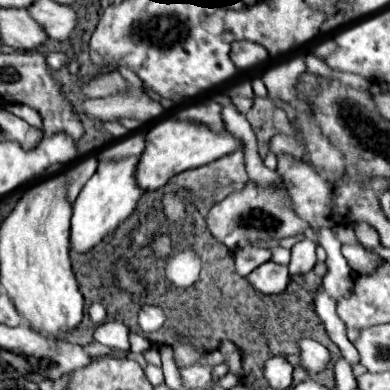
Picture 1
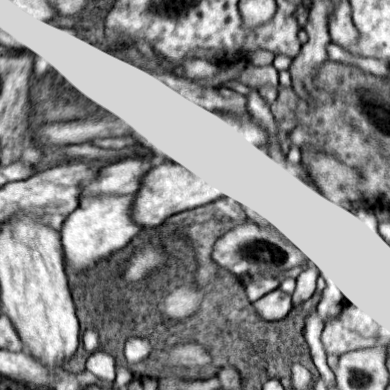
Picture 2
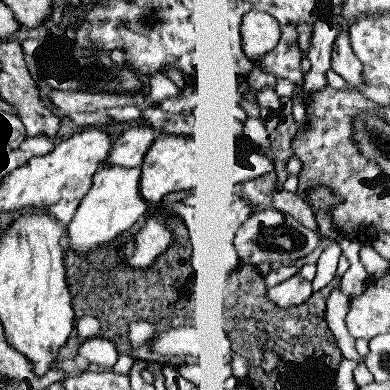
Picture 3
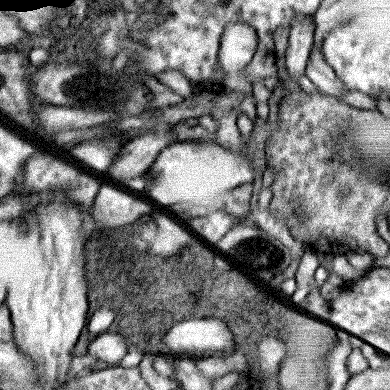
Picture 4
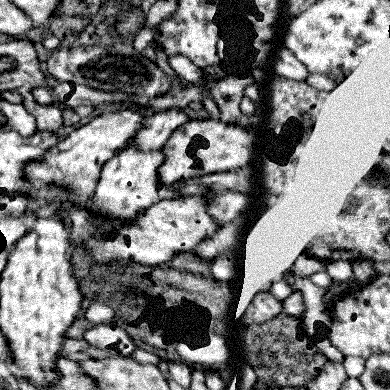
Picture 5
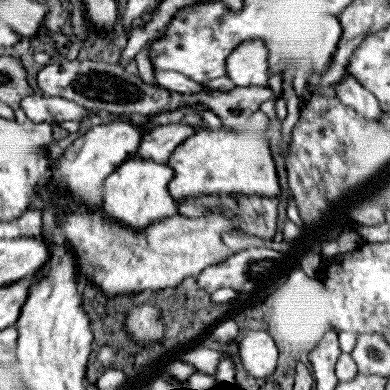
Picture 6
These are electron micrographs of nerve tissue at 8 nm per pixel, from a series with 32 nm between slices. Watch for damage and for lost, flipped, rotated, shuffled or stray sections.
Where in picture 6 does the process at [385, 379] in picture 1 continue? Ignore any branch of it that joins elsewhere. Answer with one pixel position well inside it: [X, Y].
[363, 389]

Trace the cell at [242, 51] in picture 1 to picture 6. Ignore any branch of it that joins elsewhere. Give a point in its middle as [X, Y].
[247, 67]

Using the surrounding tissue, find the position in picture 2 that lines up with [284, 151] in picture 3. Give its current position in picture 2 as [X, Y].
[285, 122]

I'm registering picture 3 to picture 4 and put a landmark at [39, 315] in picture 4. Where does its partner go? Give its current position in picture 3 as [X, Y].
[26, 317]

